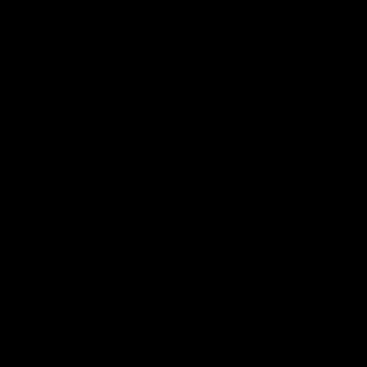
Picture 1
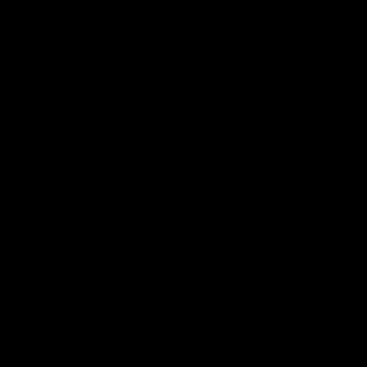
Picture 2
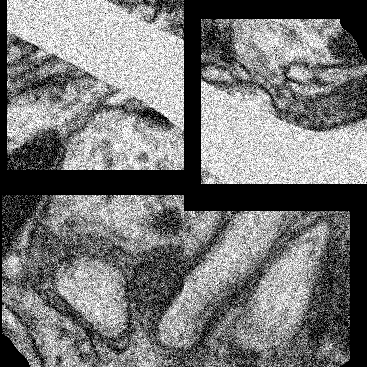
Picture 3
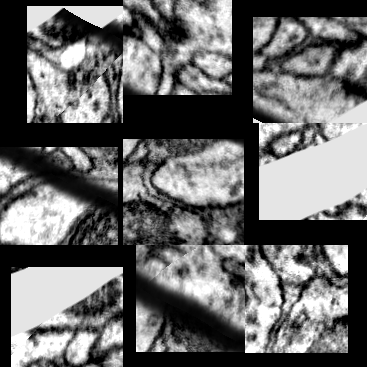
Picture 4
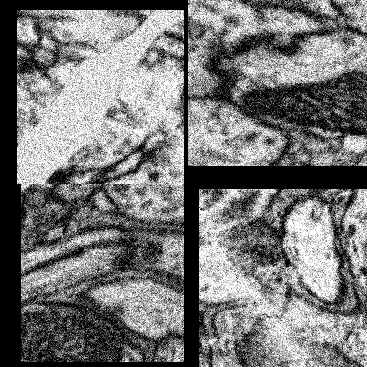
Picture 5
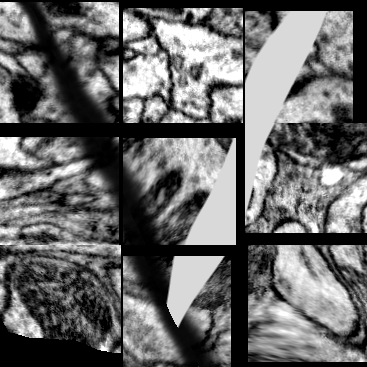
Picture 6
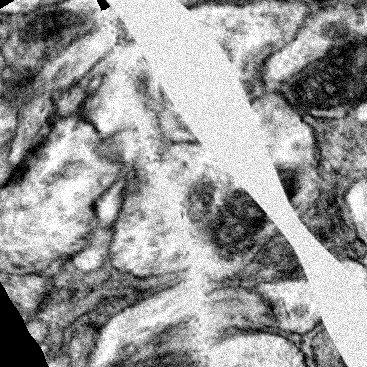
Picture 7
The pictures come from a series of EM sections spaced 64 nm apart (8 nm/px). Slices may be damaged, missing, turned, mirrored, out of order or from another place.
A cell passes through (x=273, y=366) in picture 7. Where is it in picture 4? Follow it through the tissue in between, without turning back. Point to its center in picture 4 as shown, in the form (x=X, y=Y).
(x=46, y=218)

